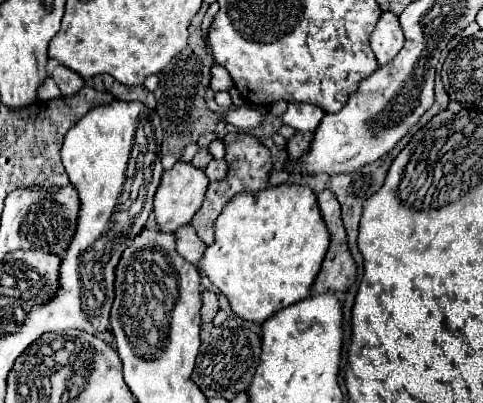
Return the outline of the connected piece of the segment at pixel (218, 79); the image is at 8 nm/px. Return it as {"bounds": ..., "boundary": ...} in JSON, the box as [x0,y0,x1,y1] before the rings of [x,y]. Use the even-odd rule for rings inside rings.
{"bounds":[209,64,233,92],"boundary":[[[219,64],[211,66],[211,84],[209,84],[209,88],[211,88],[213,92],[231,90],[231,88],[233,88],[233,80],[231,80],[229,72],[227,72],[223,66],[219,66]]]}

